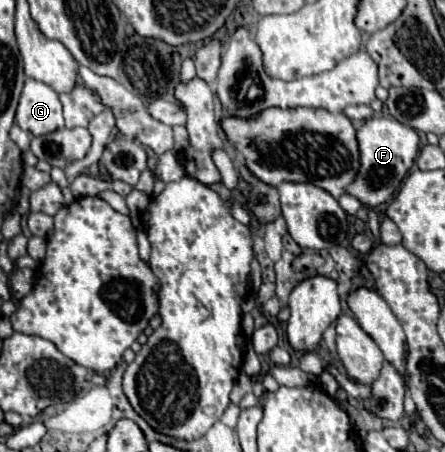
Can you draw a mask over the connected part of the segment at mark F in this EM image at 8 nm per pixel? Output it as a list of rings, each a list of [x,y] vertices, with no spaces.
[[[369,118],[361,124],[357,130],[359,140],[359,152],[361,152],[361,170],[351,186],[347,186],[347,194],[359,198],[369,208],[377,208],[383,202],[391,200],[397,188],[401,186],[401,180],[413,166],[413,160],[419,154],[419,134],[403,126],[401,122],[393,118]]]

